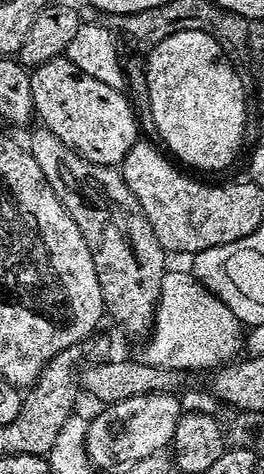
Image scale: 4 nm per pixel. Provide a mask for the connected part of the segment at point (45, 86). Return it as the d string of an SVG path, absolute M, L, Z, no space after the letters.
M60 58L41 64L31 72L31 89L35 103L35 116L40 120L42 127L48 128L65 146L72 148L81 158L98 164L112 166L122 165L125 154L140 139L139 124L135 121L135 112L131 109L129 101L123 97L124 93L113 86L105 86L105 82L97 82L93 74L85 74L73 61Z

